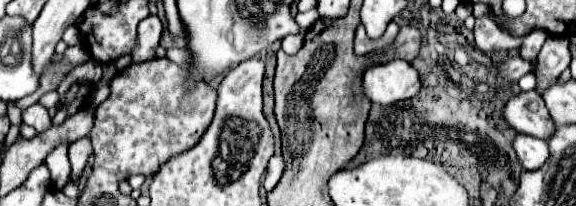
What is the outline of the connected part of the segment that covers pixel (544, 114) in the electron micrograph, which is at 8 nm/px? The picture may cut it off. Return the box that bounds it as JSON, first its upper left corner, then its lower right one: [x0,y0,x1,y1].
[502,90,554,138]

